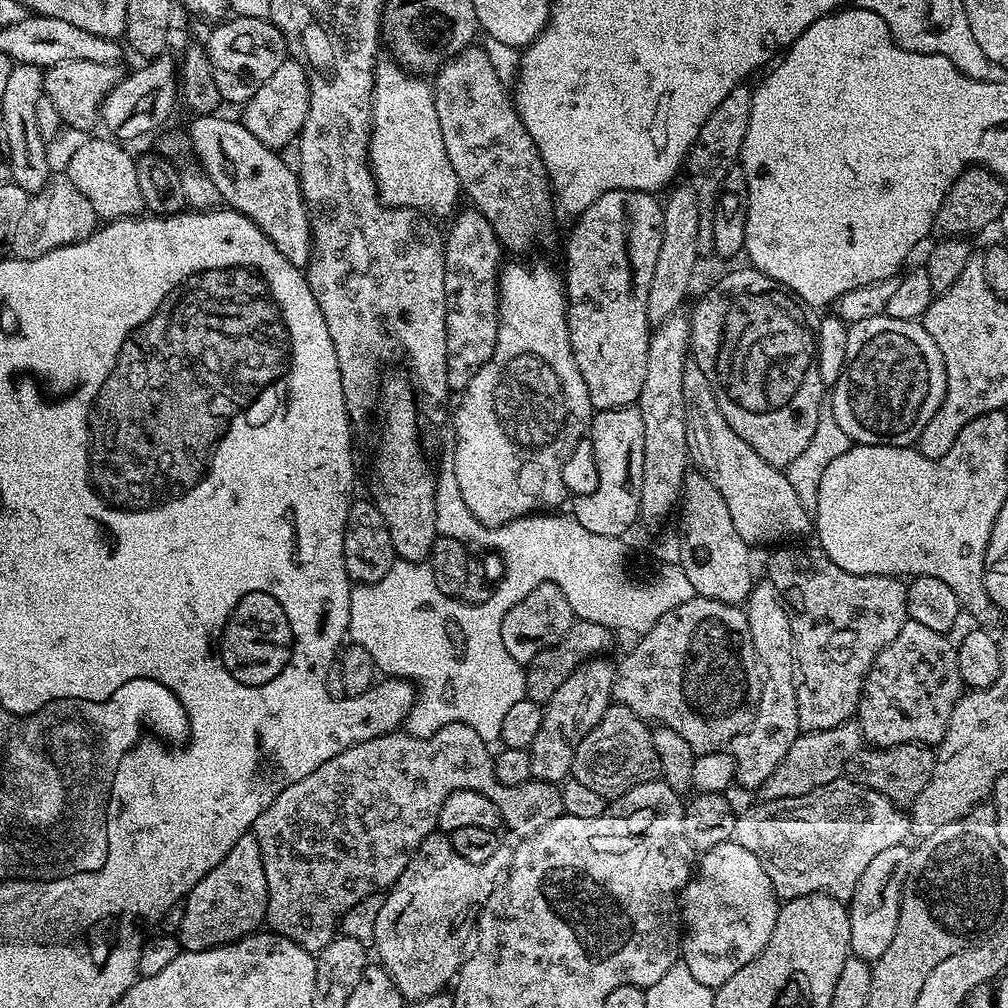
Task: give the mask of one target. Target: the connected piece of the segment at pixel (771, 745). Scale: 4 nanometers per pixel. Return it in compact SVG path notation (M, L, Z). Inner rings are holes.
M767 578L755 581L743 605L746 618L750 622L750 638L754 642L756 663L762 673L760 682L760 701L756 707L756 715L744 732L739 732L732 739L730 751L734 758L736 771L735 783L744 788L758 790L774 770L778 770L778 762L786 758L786 750L794 746L794 742L802 734L798 722L798 694L796 681L796 647L794 634L790 626L788 610L784 600L778 594L774 582Z

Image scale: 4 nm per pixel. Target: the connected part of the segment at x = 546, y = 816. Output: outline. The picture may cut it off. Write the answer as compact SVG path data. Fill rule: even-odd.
M447 724L426 738L409 736L407 731L397 730L387 732L378 738L370 738L366 742L358 742L354 746L342 750L342 754L334 754L334 758L330 758L330 762L322 762L322 766L318 766L318 770L314 770L314 774L306 774L306 778L302 778L302 782L294 782L294 786L286 786L286 790L282 790L282 794L278 794L278 798L274 798L271 806L262 810L262 814L254 825L254 831L258 838L258 850L262 850L262 870L266 870L268 901L266 902L264 924L271 931L290 938L290 942L302 946L302 950L313 954L322 951L331 940L336 939L340 919L343 918L346 910L350 910L350 906L354 906L354 902L362 902L362 898L370 898L375 892L384 892L392 887L398 874L402 874L402 870L406 870L406 866L412 855L418 850L418 846L422 846L422 842L427 836L431 836L437 831L438 814L442 810L442 802L446 802L446 798L450 798L450 794L454 794L458 790L474 790L478 794L490 798L490 802L494 802L494 806L498 806L498 814L503 827L505 829L508 827L516 835L516 838L538 834L538 830L542 830L542 826L550 826L550 822L554 822L554 818L565 815L559 783L551 780L531 779L518 786L506 786L502 782L498 782L498 778L494 774L494 756L491 751L488 753L488 748L489 745L478 734L478 730L465 724Z

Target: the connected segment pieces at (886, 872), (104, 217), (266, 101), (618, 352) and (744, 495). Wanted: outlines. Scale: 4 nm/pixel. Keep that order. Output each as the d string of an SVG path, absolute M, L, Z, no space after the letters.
M907 843L889 846L870 861L870 866L858 878L858 886L854 886L854 894L847 901L846 907L850 918L850 952L859 960L875 962L886 954L890 942L894 939L894 930L898 930L898 914L900 899L906 882L906 874L910 870L913 849Z
M115 139L84 140L72 152L68 160L66 175L82 194L86 194L90 206L94 206L101 221L127 220L130 216L141 215L145 211L142 190L138 186L138 170L133 153L128 153L123 143Z
M287 59L274 70L271 78L262 82L262 87L254 93L247 104L243 105L242 122L258 142L267 148L284 150L288 143L299 137L302 126L306 122L306 114L310 110L310 86L308 85L308 71L294 59Z
M614 190L602 194L594 206L575 217L576 225L568 236L568 249L564 252L565 268L562 279L568 306L568 337L590 394L593 409L627 408L635 405L642 394L642 381L646 379L646 354L650 350L653 329L648 323L646 298L650 294L650 278L654 278L654 265L658 250L662 250L664 209L661 201L651 192Z
M692 358L686 362L686 370L682 374L682 402L686 406L689 461L722 494L738 536L750 548L768 544L776 546L810 536L814 528L811 513L802 506L787 473L759 458L750 446L746 446L746 442L742 442L742 438L738 438L738 434L734 434L734 430L730 430L730 422L726 422L726 418L722 418L722 410L718 410L718 398L714 398L712 383Z

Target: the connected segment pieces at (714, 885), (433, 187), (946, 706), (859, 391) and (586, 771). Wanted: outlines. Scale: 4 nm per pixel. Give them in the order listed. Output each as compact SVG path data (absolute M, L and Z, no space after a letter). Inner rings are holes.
M735 842L714 846L699 857L692 879L680 891L678 911L686 929L682 963L702 986L713 990L722 987L770 942L780 905L770 874L762 870L762 862L746 846Z
M391 58L377 63L376 81L372 87L372 136L368 140L368 162L376 181L376 194L389 208L414 208L432 218L451 217L457 211L456 196L461 195L460 183L454 174L454 166L450 166L450 158L446 158L432 90L433 85L427 79L406 71Z
M908 620L898 630L898 638L876 655L864 679L858 709L860 731L871 747L939 745L964 688L958 674L956 644L948 639L945 633L929 630L922 622Z
M886 314L851 325L848 334L845 366L830 392L834 422L858 444L893 444L899 448L915 445L946 394L946 370L934 338L926 334L923 323L890 318Z
M609 704L598 726L594 726L594 730L582 738L574 754L570 776L582 782L582 786L594 790L594 794L605 798L621 796L634 786L657 779L660 776L660 763L654 750L652 728L626 705Z

